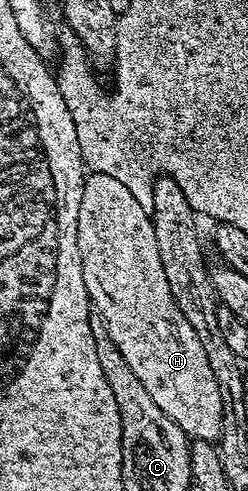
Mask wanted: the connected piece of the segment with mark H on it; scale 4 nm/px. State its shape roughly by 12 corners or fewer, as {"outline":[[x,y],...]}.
{"outline":[[90,181],[78,250],[90,305],[192,441],[223,390],[181,309],[152,215]]}

